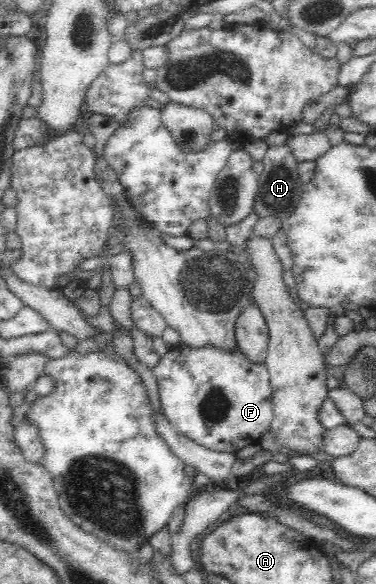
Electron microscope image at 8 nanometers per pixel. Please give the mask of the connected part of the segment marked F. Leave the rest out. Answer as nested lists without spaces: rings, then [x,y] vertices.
[[[181,341],[175,346],[172,346],[165,355],[162,355],[160,362],[151,370],[157,379],[159,398],[162,403],[163,413],[168,418],[170,425],[175,430],[178,430],[180,435],[190,438],[198,445],[206,449],[224,452],[235,453],[239,452],[244,447],[253,446],[260,443],[260,438],[263,433],[269,429],[269,425],[273,420],[273,389],[271,388],[271,381],[267,366],[263,364],[254,364],[243,356],[242,351],[238,352],[224,352],[219,348],[189,348]]]

